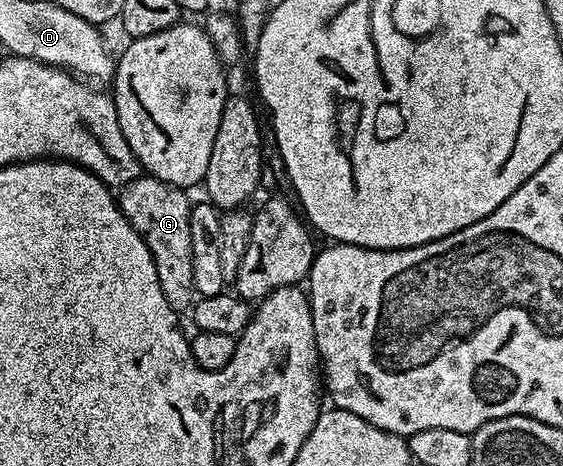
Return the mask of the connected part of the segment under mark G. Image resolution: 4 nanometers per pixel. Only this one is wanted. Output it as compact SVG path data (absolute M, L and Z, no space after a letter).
M142 174L141 178L120 188L119 206L123 217L131 221L131 225L143 237L147 249L151 249L151 257L155 261L155 273L159 273L159 286L163 289L163 297L167 297L167 305L178 313L188 312L199 296L195 289L195 273L191 270L191 199L179 187L154 179L152 175Z

